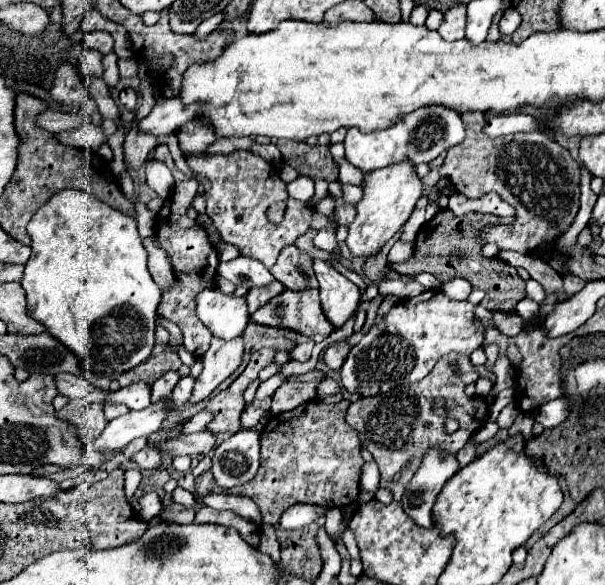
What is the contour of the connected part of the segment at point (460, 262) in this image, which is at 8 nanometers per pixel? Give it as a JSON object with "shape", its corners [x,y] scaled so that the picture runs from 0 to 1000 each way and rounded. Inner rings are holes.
{"shape":[[[742,357],[726,361],[712,378],[706,378],[686,409],[683,439],[669,450],[650,453],[660,470],[689,470],[709,463],[729,484],[739,484],[752,474],[772,477],[782,494],[798,494],[802,511],[795,521],[808,532],[835,532],[848,535],[851,521],[868,508],[868,480],[855,470],[855,460],[828,443],[805,443],[798,439],[795,426],[802,415],[788,409],[792,395],[805,385],[841,385],[845,378],[835,371],[818,368],[795,368],[795,364],[772,364],[772,368],[749,368]]]}

